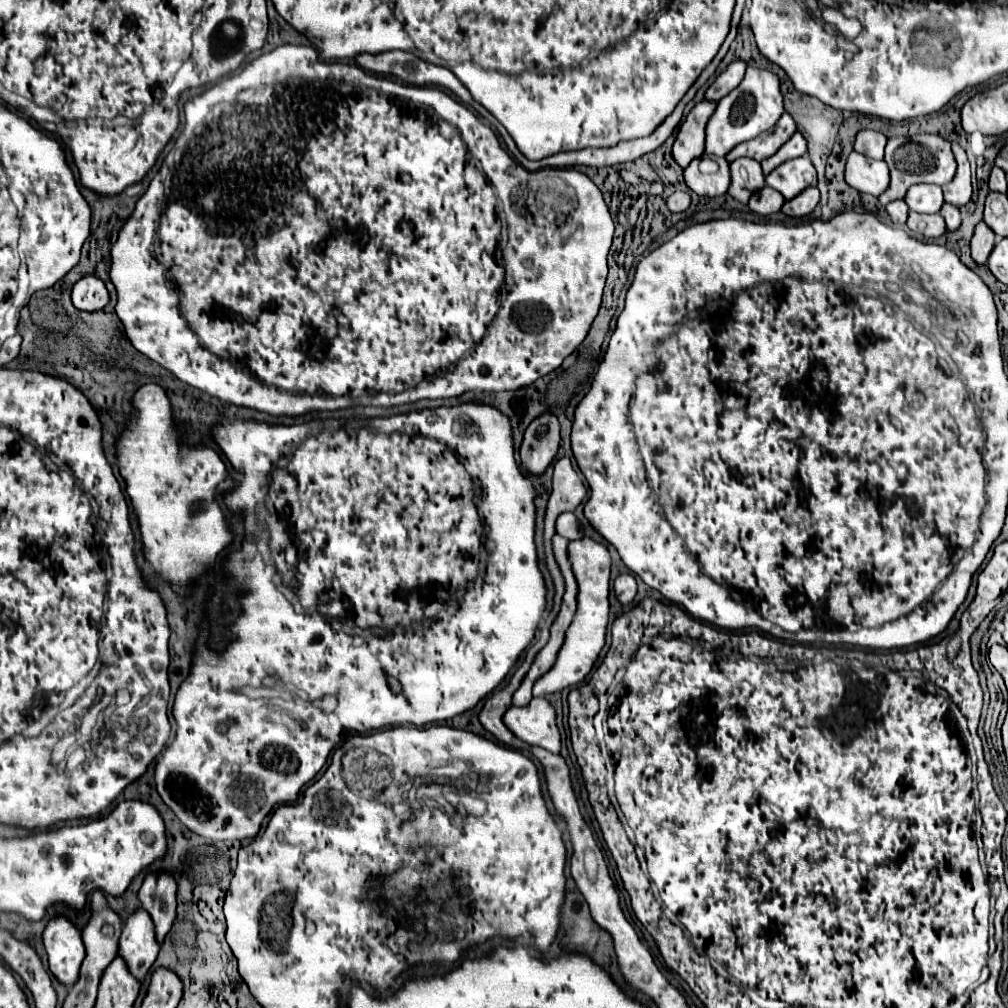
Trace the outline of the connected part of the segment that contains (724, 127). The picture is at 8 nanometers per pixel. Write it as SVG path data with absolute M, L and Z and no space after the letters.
M748 67L742 83L728 97L718 101L714 115L706 125L706 157L726 157L726 153L736 145L750 141L774 127L782 113L784 105L778 77L766 69Z

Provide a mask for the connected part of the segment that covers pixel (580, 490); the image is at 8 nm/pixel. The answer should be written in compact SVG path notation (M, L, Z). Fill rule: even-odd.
M560 457L554 463L554 481L552 481L552 493L546 505L544 515L544 561L546 565L556 565L550 549L550 541L554 535L554 521L564 511L574 511L582 499L586 497L586 487L578 473L572 467L572 461L568 457Z

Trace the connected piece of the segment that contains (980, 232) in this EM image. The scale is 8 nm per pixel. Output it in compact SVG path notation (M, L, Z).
M984 221L976 225L976 231L974 231L974 237L970 241L970 251L972 251L972 259L978 263L978 265L986 265L992 249L994 249L994 231L988 231L988 227L984 227Z

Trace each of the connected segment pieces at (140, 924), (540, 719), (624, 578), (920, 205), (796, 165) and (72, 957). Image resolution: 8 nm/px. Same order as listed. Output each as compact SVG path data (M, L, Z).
M140 907L124 923L118 939L118 957L124 959L128 971L142 983L158 957L160 945L154 939L154 923Z
M534 697L528 707L510 707L504 715L504 723L518 739L530 745L544 747L550 753L560 753L560 731L556 727L556 713L554 707L544 697Z
M622 573L620 577L616 577L614 581L614 593L616 593L616 599L622 603L622 605L630 605L636 597L636 581L630 573Z
M936 185L910 187L904 201L906 201L908 209L916 211L916 213L938 213L944 203L942 189Z
M798 157L782 163L776 167L768 177L766 183L780 191L784 199L792 199L800 191L810 185L816 185L816 169L808 157Z
M56 917L44 929L44 947L50 973L66 987L78 981L78 971L84 961L84 943L74 923Z

